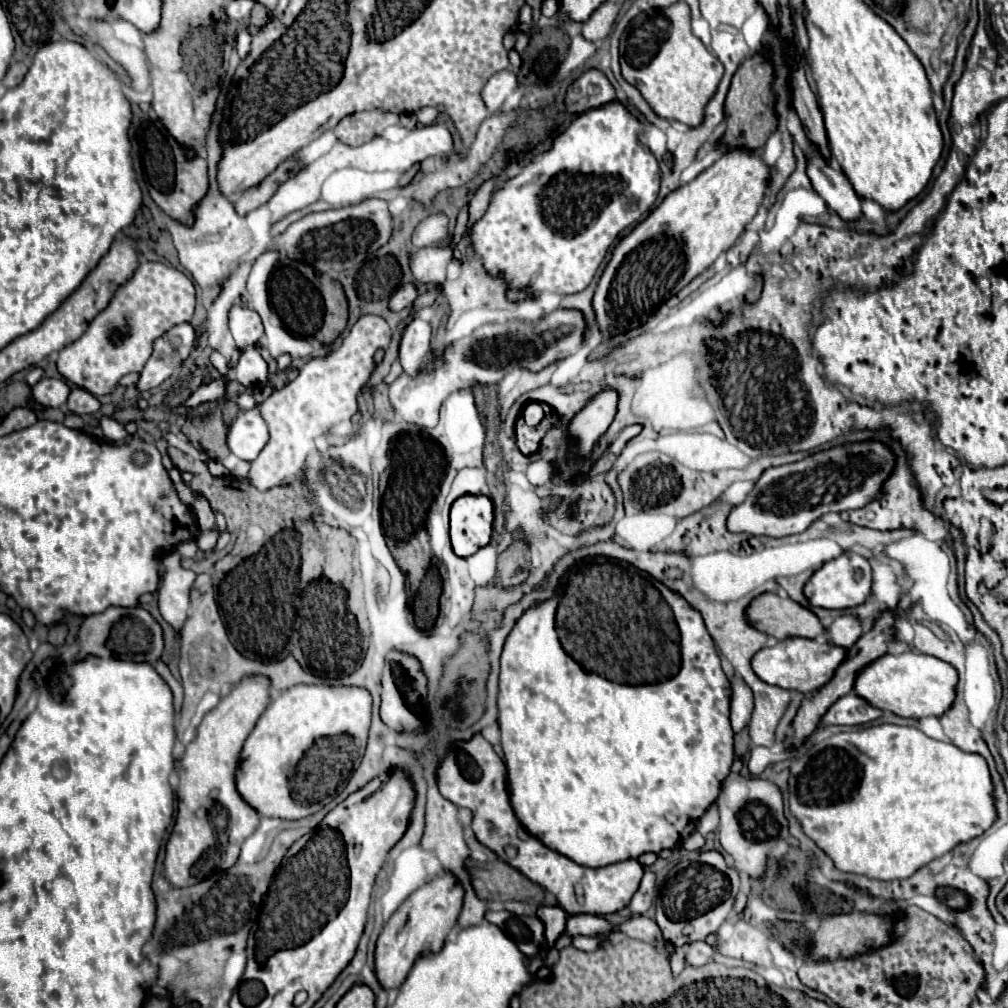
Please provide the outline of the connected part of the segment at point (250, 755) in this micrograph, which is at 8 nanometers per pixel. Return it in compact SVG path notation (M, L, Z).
M292 686L278 694L264 714L258 718L254 730L244 742L240 764L236 770L236 790L240 796L264 818L300 820L322 810L336 794L342 784L342 774L354 770L366 748L370 728L372 698L362 688L326 688L326 686Z

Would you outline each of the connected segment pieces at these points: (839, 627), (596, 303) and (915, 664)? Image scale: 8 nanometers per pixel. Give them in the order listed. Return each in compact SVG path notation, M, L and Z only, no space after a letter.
M840 616L826 628L826 640L834 646L850 648L860 638L860 632L862 632L860 622L854 622L854 618L850 616Z
M730 150L698 178L670 192L660 206L656 206L630 234L626 234L612 250L612 258L606 264L592 298L592 310L596 314L596 324L604 340L642 326L668 298L678 294L688 282L702 274L722 252L726 252L742 234L744 226L756 216L756 210L768 186L768 176L770 168L762 162L760 152Z
M884 654L864 666L854 680L854 694L864 698L870 706L894 712L904 718L922 718L922 716L940 716L944 714L954 700L954 686L958 682L958 672L928 654Z

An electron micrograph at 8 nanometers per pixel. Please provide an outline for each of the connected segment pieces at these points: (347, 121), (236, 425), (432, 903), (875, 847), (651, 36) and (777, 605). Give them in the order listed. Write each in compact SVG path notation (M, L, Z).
M384 110L356 112L342 118L334 128L334 134L344 144L360 146L380 136L388 126L394 126L394 124L398 124L398 114L392 114L392 112L384 112Z
M258 408L240 412L228 428L228 448L238 458L252 462L268 444L268 428Z
M450 874L436 876L432 882L424 884L416 892L412 892L404 904L390 916L386 922L378 942L376 942L376 978L382 988L398 988L406 980L406 974L412 970L414 962L428 952L438 952L448 936L448 932L456 926L460 908L462 908L462 886L450 878Z
M880 724L856 732L838 732L812 744L804 764L790 764L788 770L790 814L842 872L878 880L908 878L956 844L980 836L996 818L986 760L978 754L966 754L950 742L932 740L912 726Z
M686 2L638 14L620 40L620 66L624 80L640 90L656 116L678 120L686 126L702 122L704 106L724 74L722 62L692 34L690 6Z
M764 592L756 596L746 606L744 616L750 626L778 640L784 640L790 636L820 638L824 634L820 620L810 610L802 608L790 598L784 598L772 592Z

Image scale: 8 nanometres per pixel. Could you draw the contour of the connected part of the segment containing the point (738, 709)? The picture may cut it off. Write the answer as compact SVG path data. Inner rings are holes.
M730 678L730 716L750 716L754 710L754 700L752 700L752 690L742 682L742 678Z

